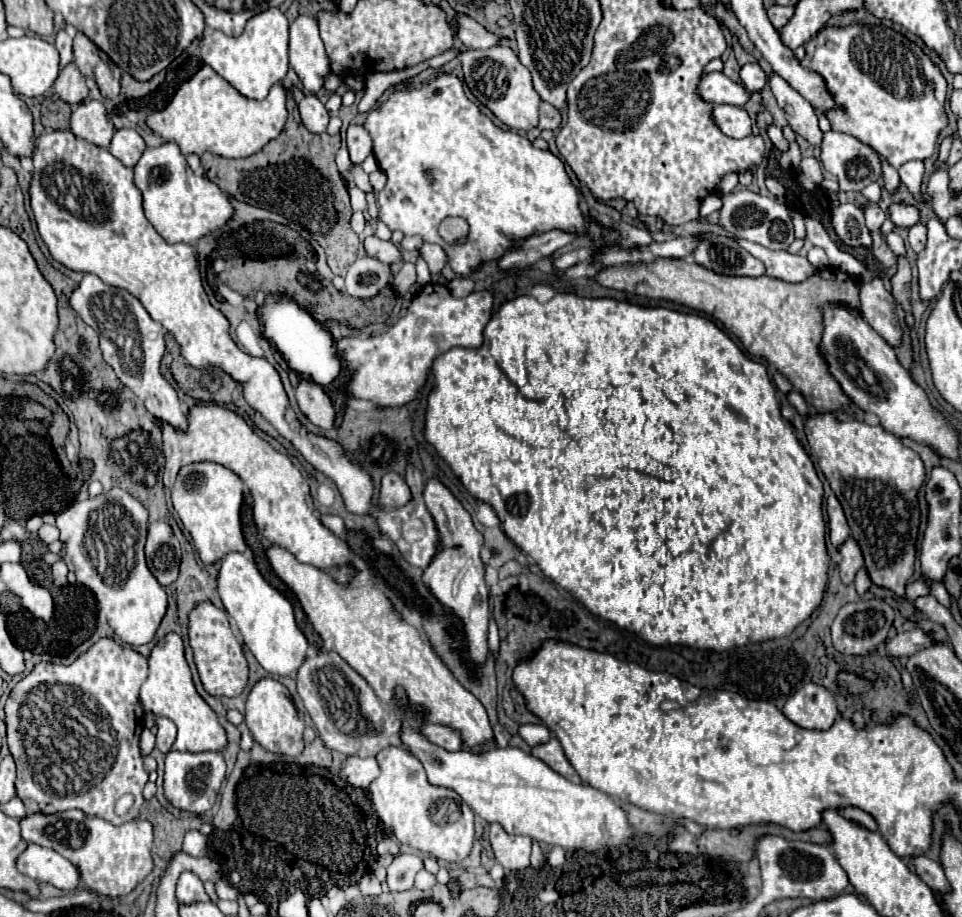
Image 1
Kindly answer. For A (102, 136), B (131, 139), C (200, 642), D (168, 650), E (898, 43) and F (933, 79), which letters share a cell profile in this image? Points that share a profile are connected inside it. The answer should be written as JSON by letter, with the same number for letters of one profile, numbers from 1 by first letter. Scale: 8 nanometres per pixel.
{"A":1,"B":2,"C":3,"D":4,"E":5,"F":5}

